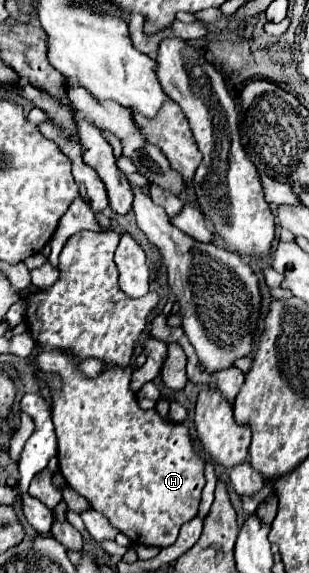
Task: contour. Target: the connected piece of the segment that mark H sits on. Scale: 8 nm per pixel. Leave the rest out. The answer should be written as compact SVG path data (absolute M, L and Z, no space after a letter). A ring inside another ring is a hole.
M82 231L70 237L60 253L58 281L48 289L40 289L24 297L24 323L28 325L28 333L40 347L40 353L36 357L38 367L44 373L56 373L62 379L60 391L50 393L62 477L92 505L92 509L104 513L108 521L130 539L130 543L168 547L176 541L180 527L186 521L194 519L198 513L200 495L206 483L204 461L194 449L190 431L184 425L164 423L160 415L156 415L156 411L140 409L136 393L130 389L132 353L160 297L156 291L148 291L144 297L132 299L120 289L118 269L112 259L118 241L120 235L116 235L114 231ZM84 359L100 359L104 363L104 371L98 377L82 375L78 371L78 365Z

